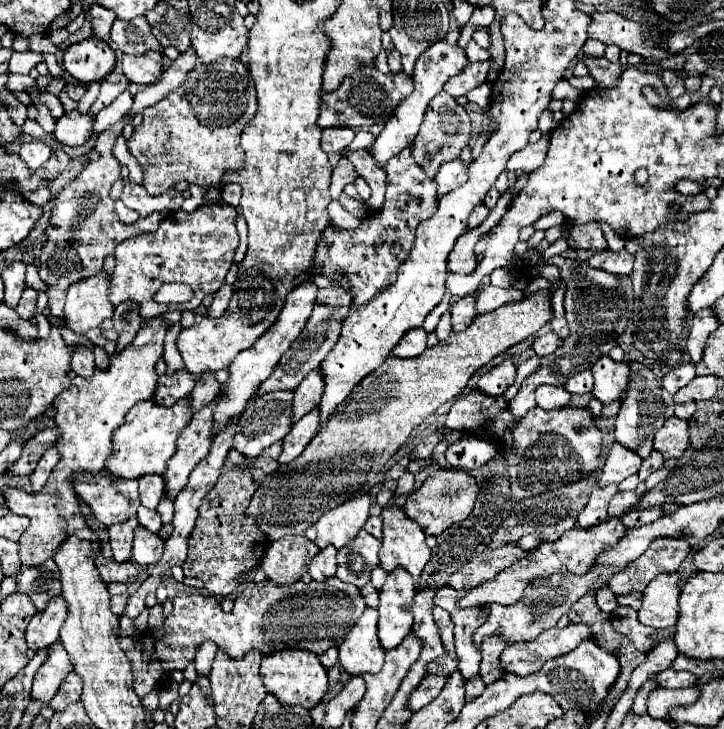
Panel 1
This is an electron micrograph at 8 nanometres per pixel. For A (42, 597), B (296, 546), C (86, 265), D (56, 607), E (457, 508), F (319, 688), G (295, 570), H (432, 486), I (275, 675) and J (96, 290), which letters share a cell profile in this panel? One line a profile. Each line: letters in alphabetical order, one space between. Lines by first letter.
A
B G
C
D
E H
F I
J

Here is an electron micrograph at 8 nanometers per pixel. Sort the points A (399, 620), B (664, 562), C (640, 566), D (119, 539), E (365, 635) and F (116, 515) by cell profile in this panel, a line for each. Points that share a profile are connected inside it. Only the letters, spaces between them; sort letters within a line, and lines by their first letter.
A
B C
D
E
F

